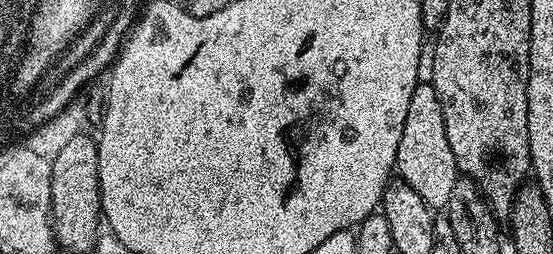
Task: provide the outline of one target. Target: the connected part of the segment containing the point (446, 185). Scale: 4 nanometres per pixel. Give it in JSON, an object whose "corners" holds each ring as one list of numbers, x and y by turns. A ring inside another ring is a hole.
{"corners":[[429,82,416,84,413,96,409,98,409,114,405,114,401,140,397,142,394,171,398,179,404,180,413,186,413,190,417,190,417,194,421,194,430,209,446,209,449,194,453,194,457,169,453,152,449,150,449,140,445,138,441,102,437,98,437,90]]}

